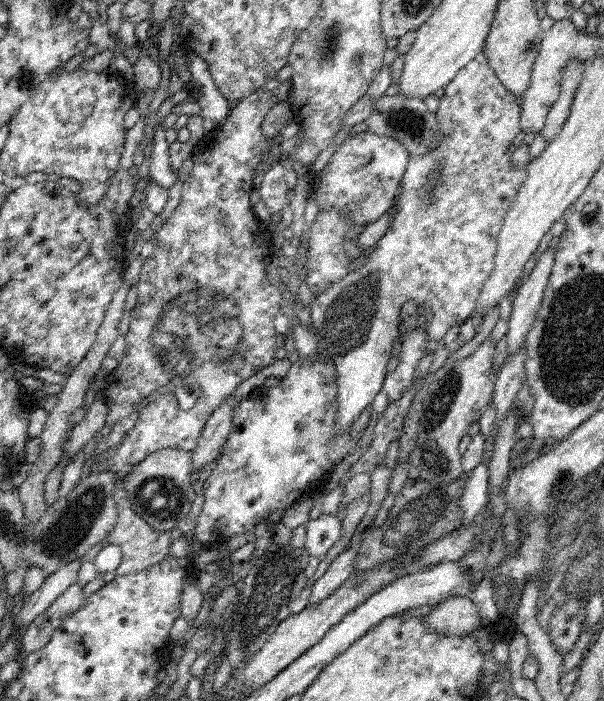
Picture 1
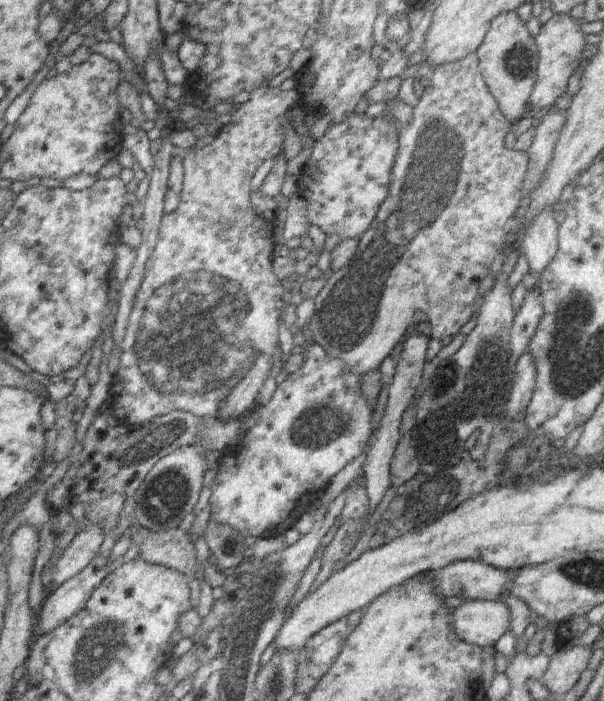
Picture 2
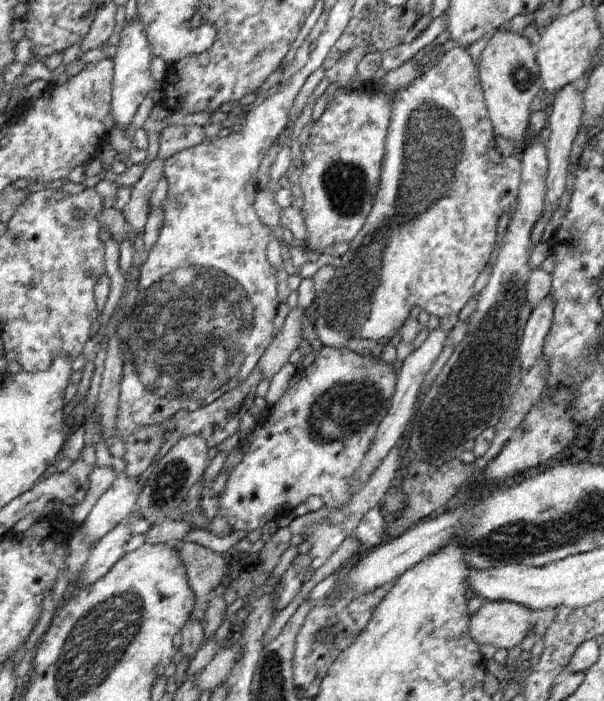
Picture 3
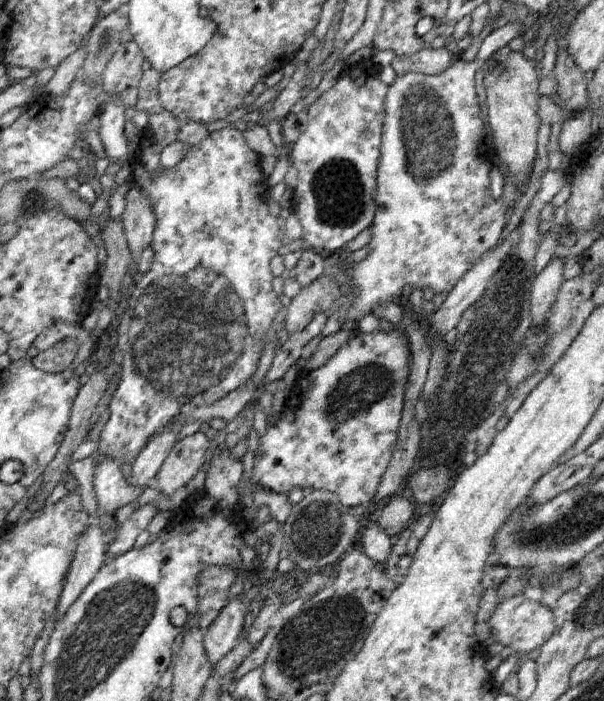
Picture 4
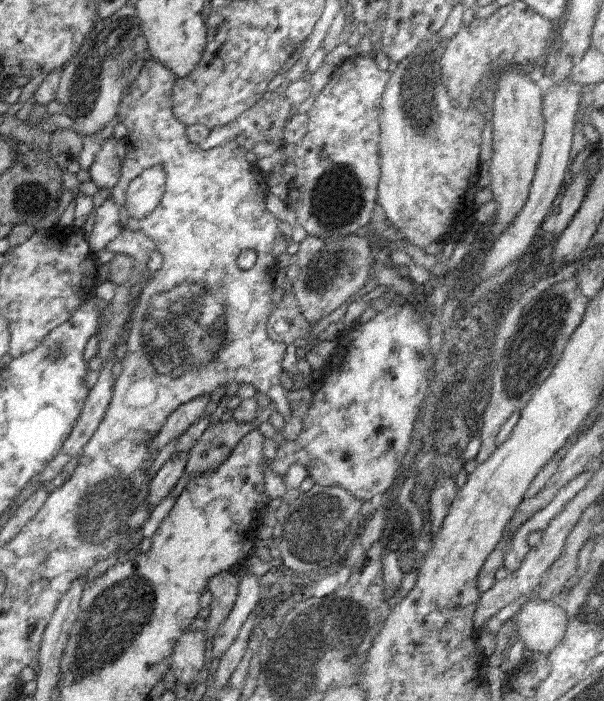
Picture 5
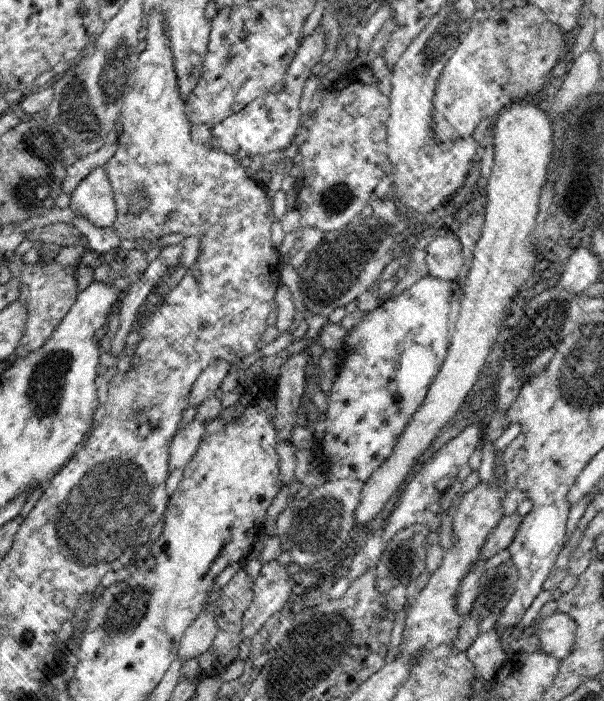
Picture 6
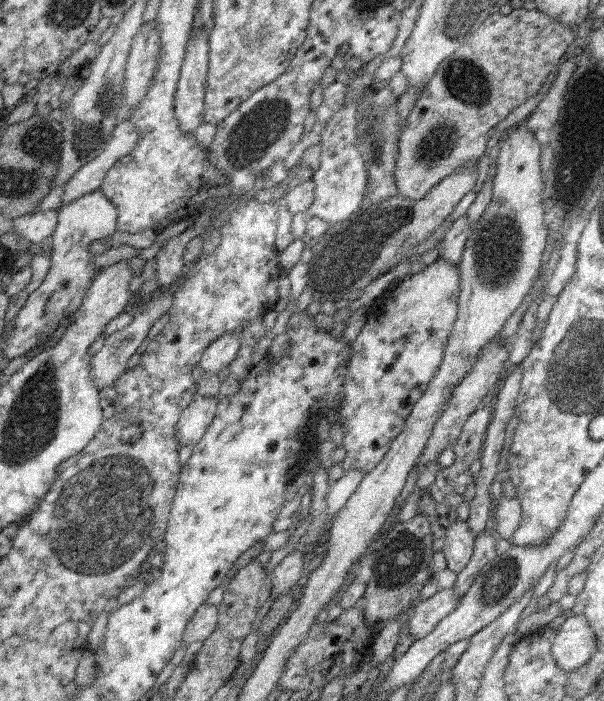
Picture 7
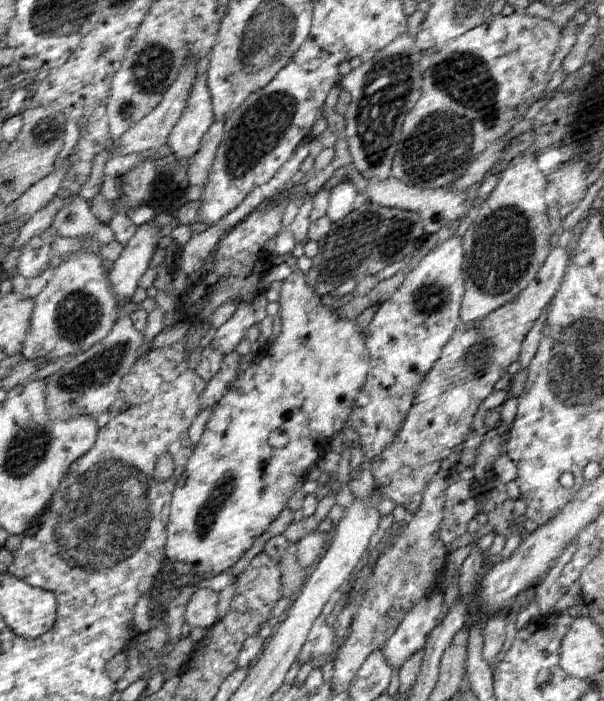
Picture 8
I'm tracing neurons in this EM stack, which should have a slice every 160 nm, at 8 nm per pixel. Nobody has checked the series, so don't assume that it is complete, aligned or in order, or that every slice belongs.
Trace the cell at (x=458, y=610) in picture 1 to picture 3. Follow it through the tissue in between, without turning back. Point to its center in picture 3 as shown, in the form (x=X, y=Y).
(x=495, y=624)

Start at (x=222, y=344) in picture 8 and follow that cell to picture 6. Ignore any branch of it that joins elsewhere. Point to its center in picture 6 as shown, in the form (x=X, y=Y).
(x=207, y=386)

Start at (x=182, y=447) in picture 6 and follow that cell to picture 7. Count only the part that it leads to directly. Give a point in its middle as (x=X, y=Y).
(x=192, y=425)

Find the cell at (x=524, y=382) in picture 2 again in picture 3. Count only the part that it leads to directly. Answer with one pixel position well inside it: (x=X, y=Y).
(x=532, y=346)

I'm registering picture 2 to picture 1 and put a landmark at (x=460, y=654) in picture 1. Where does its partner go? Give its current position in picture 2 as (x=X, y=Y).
(x=460, y=654)

